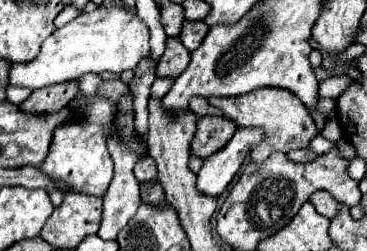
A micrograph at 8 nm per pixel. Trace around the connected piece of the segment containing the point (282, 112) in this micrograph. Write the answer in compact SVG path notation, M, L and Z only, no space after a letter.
M256 88L246 96L230 96L230 98L210 98L212 106L220 108L228 118L232 118L238 126L258 126L266 132L266 140L250 152L252 162L264 162L274 152L288 152L294 148L306 148L308 142L316 136L316 124L308 114L306 106L294 96L286 92L286 88Z

